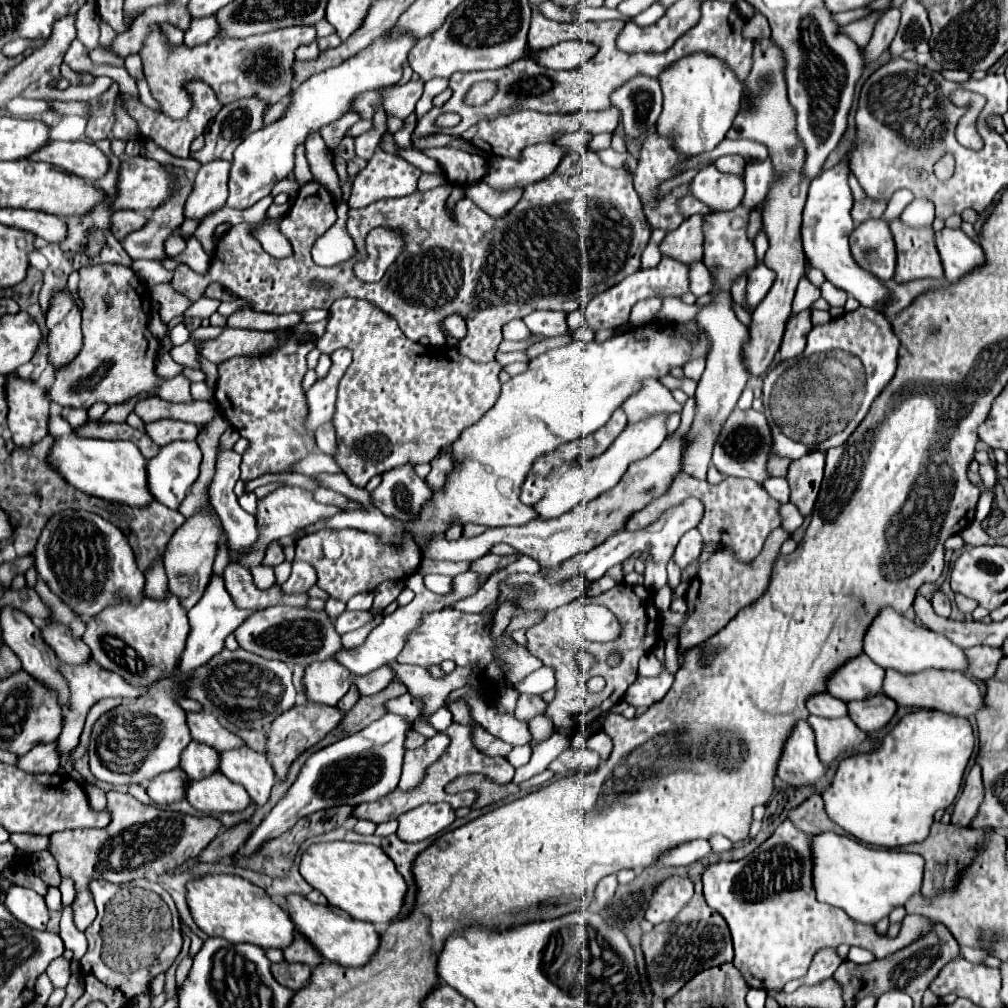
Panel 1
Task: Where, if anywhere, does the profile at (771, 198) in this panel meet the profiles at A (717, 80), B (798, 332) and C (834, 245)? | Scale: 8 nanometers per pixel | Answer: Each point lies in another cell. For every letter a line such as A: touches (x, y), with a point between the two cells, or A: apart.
A: touches (732, 122)
B: touches (782, 336)
C: touches (802, 223)

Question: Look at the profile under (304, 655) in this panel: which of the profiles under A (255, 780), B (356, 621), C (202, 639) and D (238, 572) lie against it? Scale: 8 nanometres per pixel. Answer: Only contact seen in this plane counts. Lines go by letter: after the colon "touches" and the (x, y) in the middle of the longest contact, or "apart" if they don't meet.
A: apart
B: touches (335, 629)
C: touches (245, 620)
D: touches (281, 604)

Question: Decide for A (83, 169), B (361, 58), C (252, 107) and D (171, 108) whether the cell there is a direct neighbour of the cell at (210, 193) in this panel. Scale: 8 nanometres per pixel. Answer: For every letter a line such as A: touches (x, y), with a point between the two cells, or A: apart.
A: apart
B: touches (228, 181)
C: touches (219, 159)
D: apart

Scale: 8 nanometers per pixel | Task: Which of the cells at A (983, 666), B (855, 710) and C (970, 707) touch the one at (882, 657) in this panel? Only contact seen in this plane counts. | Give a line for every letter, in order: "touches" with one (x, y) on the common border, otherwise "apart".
A: touches (966, 659)
B: apart
C: touches (925, 669)

